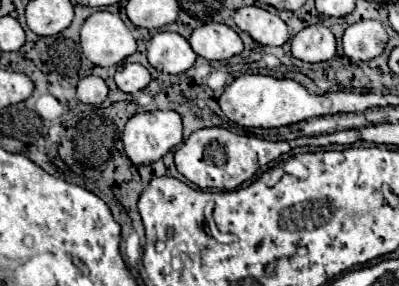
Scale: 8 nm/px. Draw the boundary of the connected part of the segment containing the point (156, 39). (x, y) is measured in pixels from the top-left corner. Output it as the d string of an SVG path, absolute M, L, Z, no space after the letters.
M158 31L148 41L148 61L160 73L180 75L192 67L196 53L182 35Z

